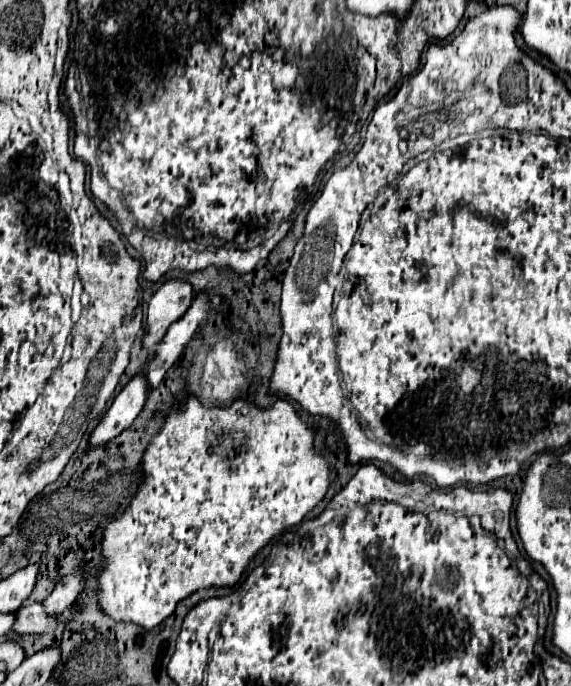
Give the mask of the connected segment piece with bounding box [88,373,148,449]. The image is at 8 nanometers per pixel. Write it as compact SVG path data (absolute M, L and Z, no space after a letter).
M138 373L132 381L114 397L112 405L102 415L100 423L94 427L88 439L88 449L104 447L110 439L120 435L124 429L132 425L136 415L142 411L148 397L148 389L144 385L144 375Z

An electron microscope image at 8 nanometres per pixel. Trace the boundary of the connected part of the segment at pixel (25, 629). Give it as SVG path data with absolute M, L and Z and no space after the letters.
M24 603L20 609L14 613L16 621L12 627L12 633L18 635L28 635L28 633L50 633L56 629L60 617L44 617L40 613L40 603Z

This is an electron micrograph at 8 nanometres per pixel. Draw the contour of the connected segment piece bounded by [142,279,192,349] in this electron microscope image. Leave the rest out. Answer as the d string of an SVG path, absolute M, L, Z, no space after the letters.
M166 281L150 299L142 347L152 349L162 341L168 327L178 321L192 303L192 287L186 281Z

